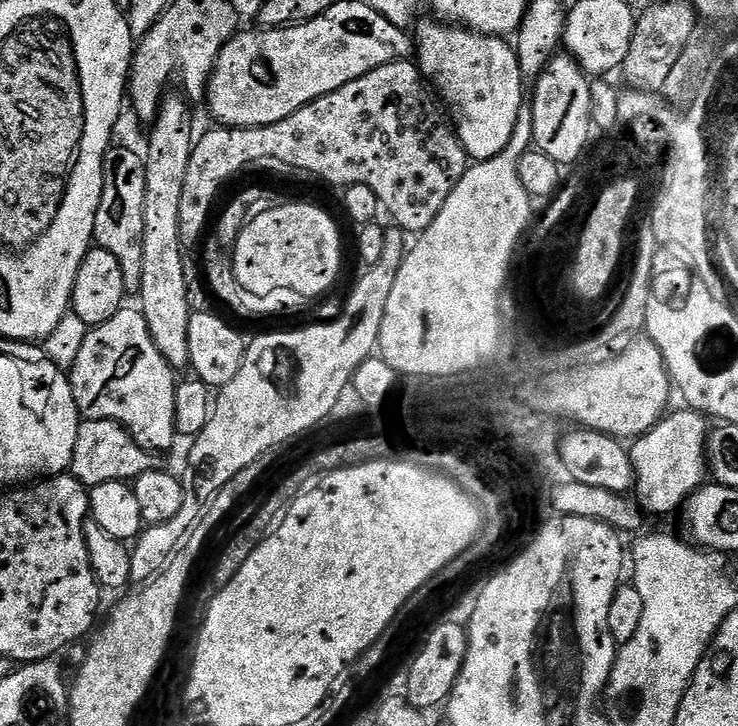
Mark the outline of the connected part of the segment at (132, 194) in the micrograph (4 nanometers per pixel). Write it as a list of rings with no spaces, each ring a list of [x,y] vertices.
[[[109,148],[104,156],[104,189],[102,202],[96,211],[95,243],[104,248],[122,266],[124,287],[129,293],[139,293],[142,282],[142,202],[146,194],[144,157],[132,148]]]

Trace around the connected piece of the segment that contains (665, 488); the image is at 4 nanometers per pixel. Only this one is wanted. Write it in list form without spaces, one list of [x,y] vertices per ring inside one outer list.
[[[691,410],[684,412],[669,411],[649,432],[631,445],[632,468],[636,471],[634,496],[645,513],[664,516],[681,507],[688,497],[705,483],[706,477],[706,441],[710,431],[710,424],[701,413]]]

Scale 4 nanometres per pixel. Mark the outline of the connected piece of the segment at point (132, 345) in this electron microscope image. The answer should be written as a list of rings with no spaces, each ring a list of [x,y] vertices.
[[[125,306],[121,308],[118,314],[114,314],[114,318],[110,318],[106,322],[95,325],[86,334],[86,342],[82,342],[82,350],[78,350],[78,358],[74,358],[74,366],[70,370],[70,379],[72,381],[72,393],[74,394],[74,402],[78,406],[81,417],[85,420],[113,420],[118,422],[129,432],[134,438],[134,442],[138,442],[138,446],[142,446],[145,450],[153,454],[161,454],[171,446],[175,440],[178,440],[176,423],[174,422],[174,394],[178,383],[177,373],[166,362],[166,358],[162,354],[158,354],[158,346],[154,346],[154,338],[150,338],[150,326],[146,326],[146,318],[144,313],[136,306]]]

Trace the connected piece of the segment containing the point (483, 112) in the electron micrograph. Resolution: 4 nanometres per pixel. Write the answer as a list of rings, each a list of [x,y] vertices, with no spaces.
[[[421,19],[414,28],[414,60],[419,67],[420,75],[425,81],[430,82],[435,95],[450,113],[456,137],[462,142],[469,157],[476,162],[494,158],[517,135],[515,122],[521,118],[519,107],[526,100],[526,87],[519,72],[516,49],[507,39],[483,36],[482,33],[472,32],[469,28],[449,26],[439,19],[431,19]]]

